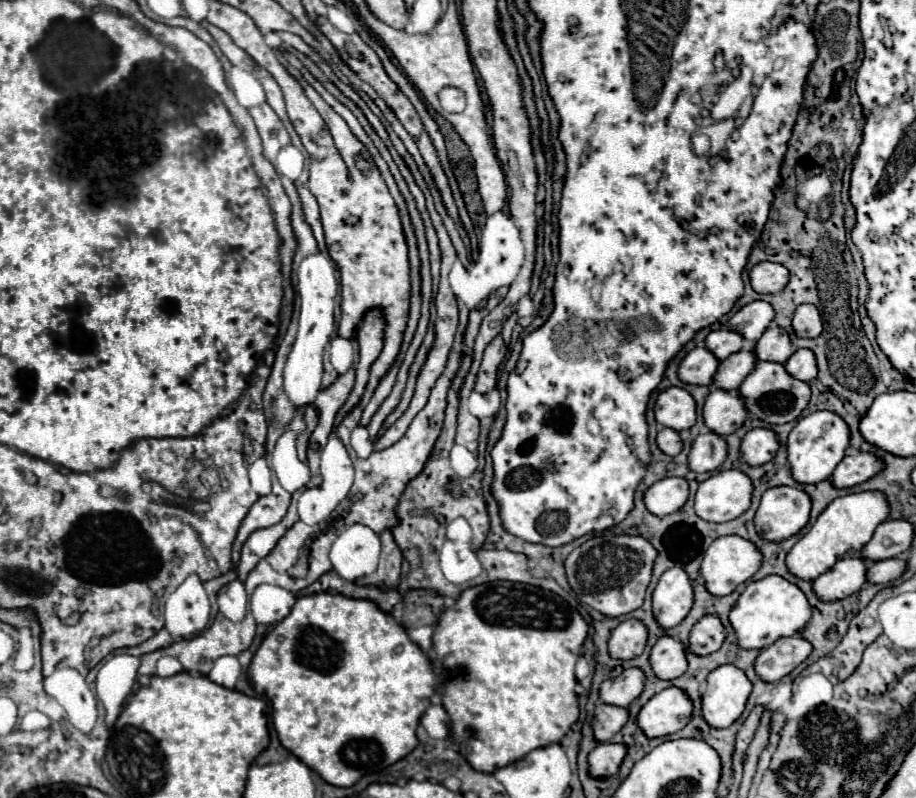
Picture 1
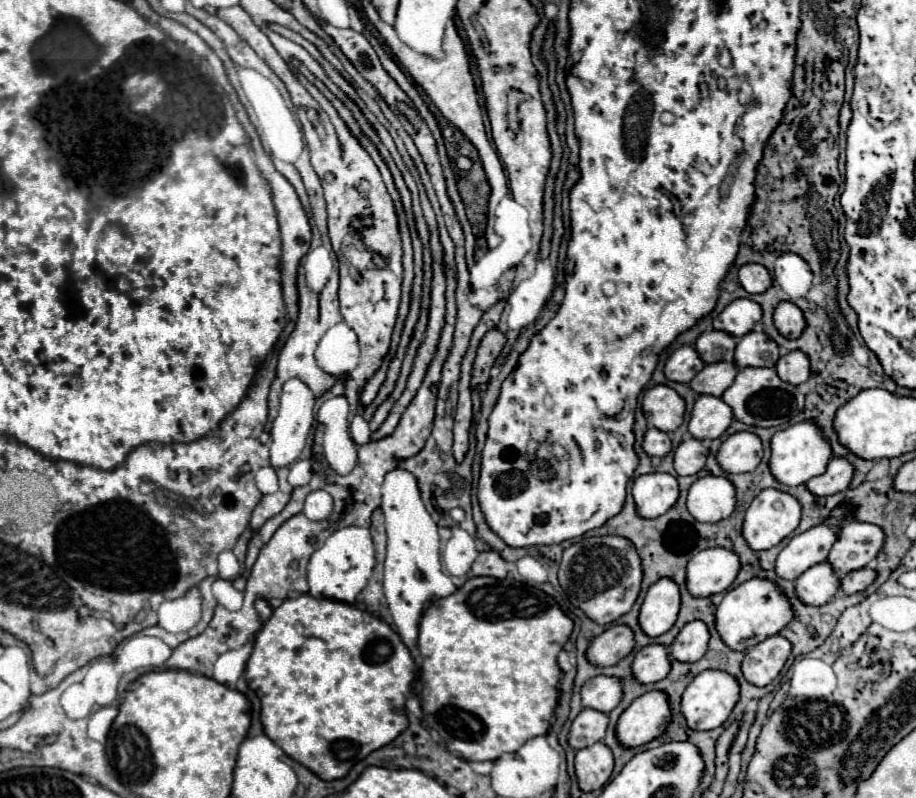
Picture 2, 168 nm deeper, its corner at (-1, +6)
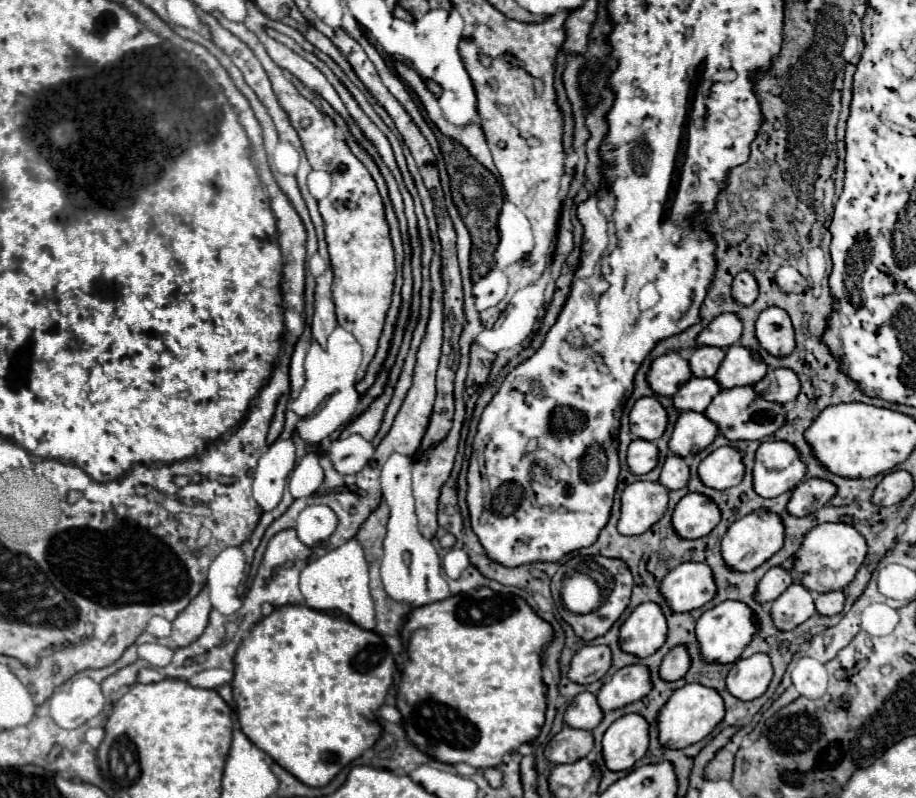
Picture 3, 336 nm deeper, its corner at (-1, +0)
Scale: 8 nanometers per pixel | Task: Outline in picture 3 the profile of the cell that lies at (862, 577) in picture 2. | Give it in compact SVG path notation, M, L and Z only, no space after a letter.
M841 591L813 595L813 599L815 599L815 609L817 609L819 615L837 615L837 613L843 611L845 595Z

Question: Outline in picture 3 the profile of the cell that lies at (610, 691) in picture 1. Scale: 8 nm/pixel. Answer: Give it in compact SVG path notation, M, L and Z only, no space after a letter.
M579 693L571 705L563 713L563 723L573 729L595 729L603 719L603 711L597 705L597 697L593 693Z

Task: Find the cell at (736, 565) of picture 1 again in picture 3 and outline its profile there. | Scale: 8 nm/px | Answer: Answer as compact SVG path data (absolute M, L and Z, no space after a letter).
M681 563L663 577L659 593L675 613L699 609L715 597L713 573L705 563Z

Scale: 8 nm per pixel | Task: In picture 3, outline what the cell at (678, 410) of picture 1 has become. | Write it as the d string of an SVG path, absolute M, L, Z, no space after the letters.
M641 397L629 413L629 431L633 437L655 441L667 427L667 413L655 397Z

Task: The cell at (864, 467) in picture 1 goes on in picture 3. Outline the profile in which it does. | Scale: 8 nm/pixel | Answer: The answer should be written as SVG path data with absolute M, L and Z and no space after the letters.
M805 479L793 489L787 503L787 513L793 517L813 515L817 509L827 505L835 495L835 485L825 479Z

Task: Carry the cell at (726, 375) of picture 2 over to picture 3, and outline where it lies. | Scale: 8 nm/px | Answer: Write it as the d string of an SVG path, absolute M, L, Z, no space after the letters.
M691 377L679 391L671 397L677 411L697 411L703 413L711 399L721 391L715 379Z

